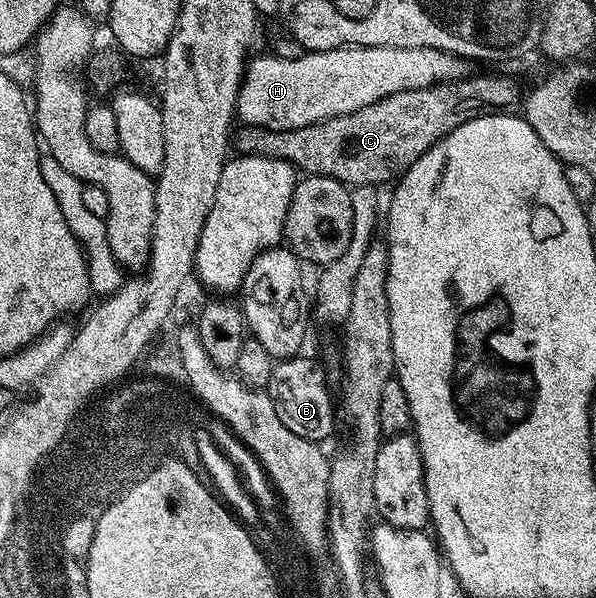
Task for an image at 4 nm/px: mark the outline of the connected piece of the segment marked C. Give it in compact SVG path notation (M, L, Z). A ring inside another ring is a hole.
M467 75L461 81L445 81L442 85L433 85L427 89L417 89L416 91L400 91L396 95L388 95L384 99L380 99L376 103L368 103L368 107L360 107L360 111L352 111L348 115L340 115L339 117L325 117L323 121L312 123L308 127L296 127L295 129L255 129L253 127L243 128L242 134L237 134L236 145L239 145L241 152L246 155L253 155L255 157L271 157L272 159L280 159L293 165L295 170L301 171L306 175L313 175L315 177L331 177L336 179L341 185L353 187L356 185L372 185L381 187L385 181L393 182L395 179L402 176L408 171L408 167L412 167L412 163L416 163L416 159L420 159L420 155L424 155L424 151L428 151L434 146L437 141L444 139L452 131L456 131L456 127L460 127L464 123L468 123L477 117L487 117L493 113L509 113L513 114L514 109L523 104L524 93L523 90L518 90L516 82L508 77L473 77Z

